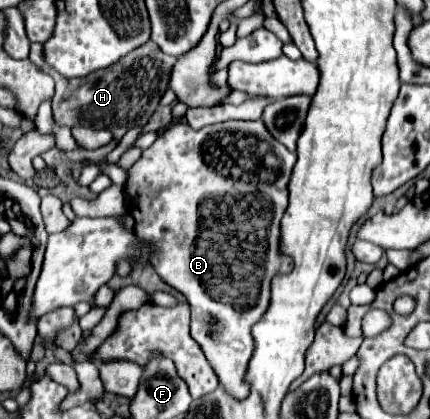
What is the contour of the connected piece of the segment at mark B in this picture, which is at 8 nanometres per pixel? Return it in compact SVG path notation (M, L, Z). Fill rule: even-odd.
M256 119L256 121L224 121L224 123L214 123L214 125L202 127L200 131L194 131L188 123L180 121L180 123L170 125L164 133L160 133L160 137L154 141L154 145L148 147L142 153L142 157L130 167L132 173L128 173L128 189L124 189L126 191L126 211L136 221L134 233L144 243L144 247L148 249L148 255L152 259L150 265L154 267L154 271L160 275L160 279L164 283L168 283L170 287L174 287L176 291L180 291L186 297L186 301L190 305L190 311L192 311L190 335L202 347L210 367L218 375L220 387L224 387L224 391L228 391L236 399L244 399L250 393L248 379L246 379L246 369L248 369L248 361L254 353L252 325L260 321L260 317L266 313L266 309L270 305L272 277L288 273L292 269L292 259L280 251L280 219L282 219L282 215L288 207L288 181L290 181L290 175L292 175L294 163L296 163L296 155L290 153L284 145L280 145L268 133L268 129L264 129L264 123L260 119ZM204 161L218 161L222 165L210 167Z

